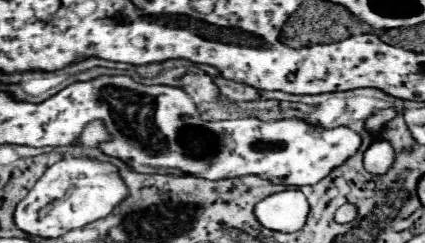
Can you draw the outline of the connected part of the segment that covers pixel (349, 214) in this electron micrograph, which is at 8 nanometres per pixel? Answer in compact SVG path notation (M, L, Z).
M344 204L344 206L340 206L338 212L336 212L336 220L338 220L340 224L346 224L346 222L352 222L352 220L356 218L356 214L358 214L358 210L356 210L354 204Z

